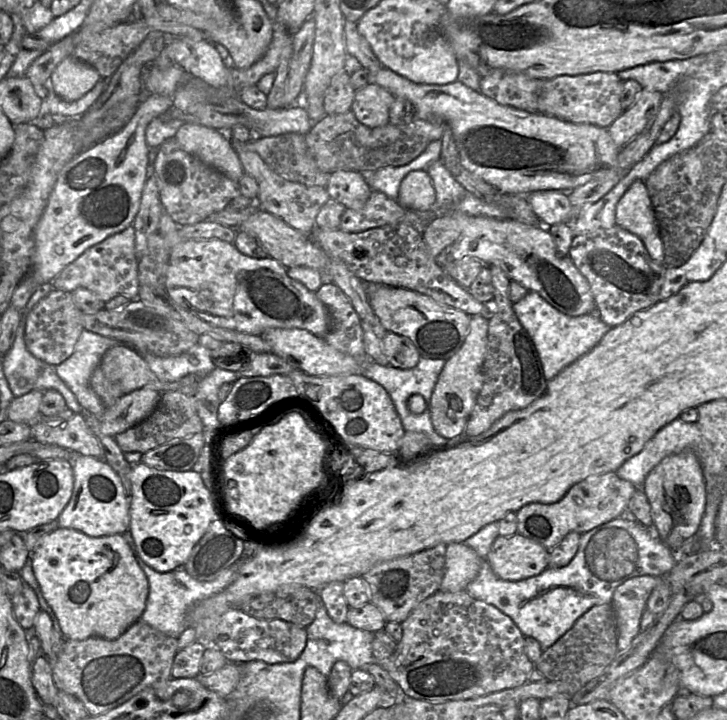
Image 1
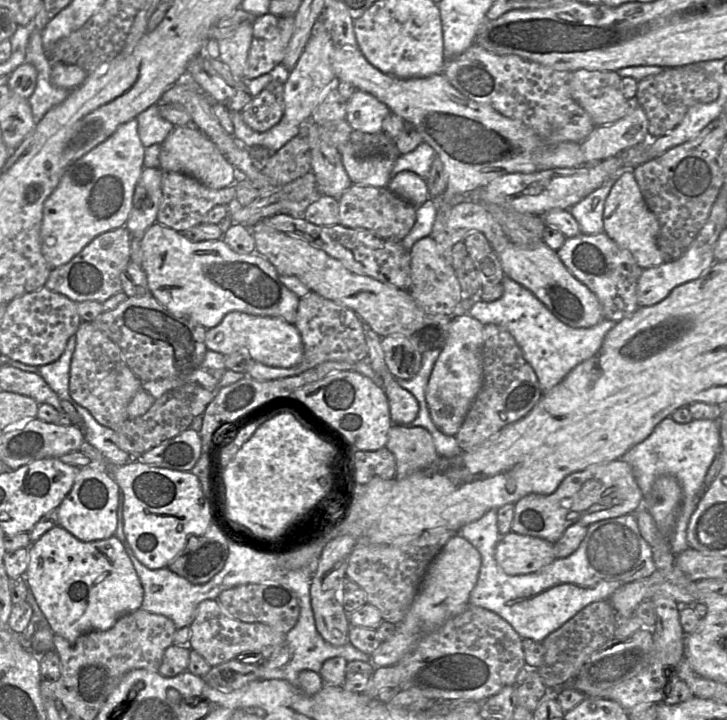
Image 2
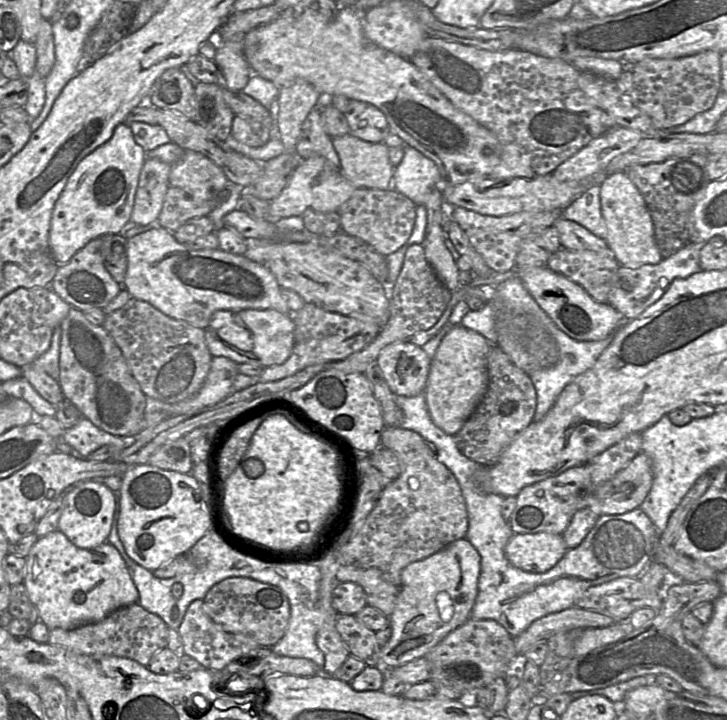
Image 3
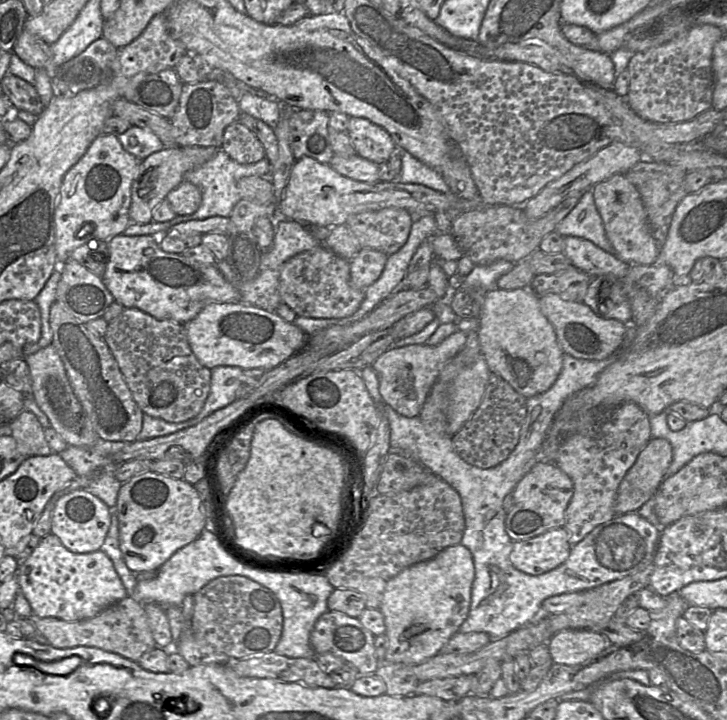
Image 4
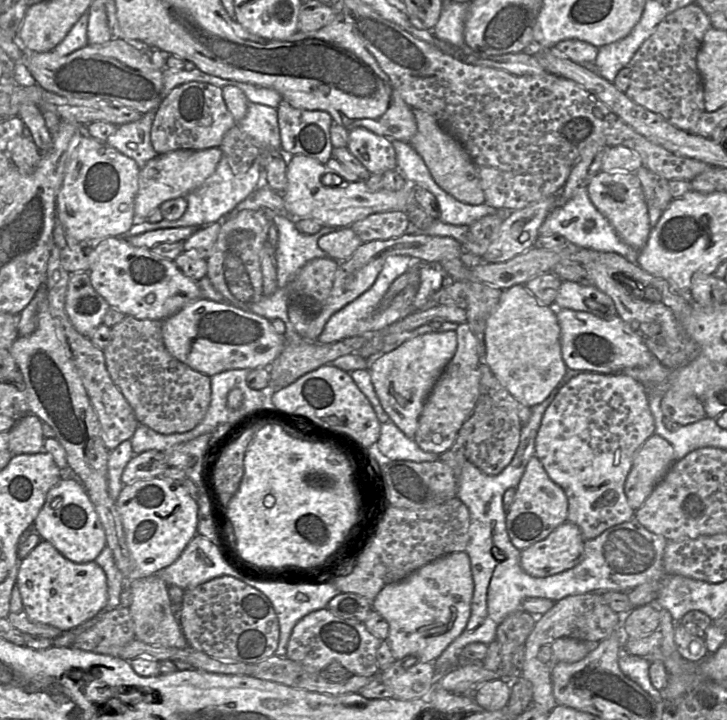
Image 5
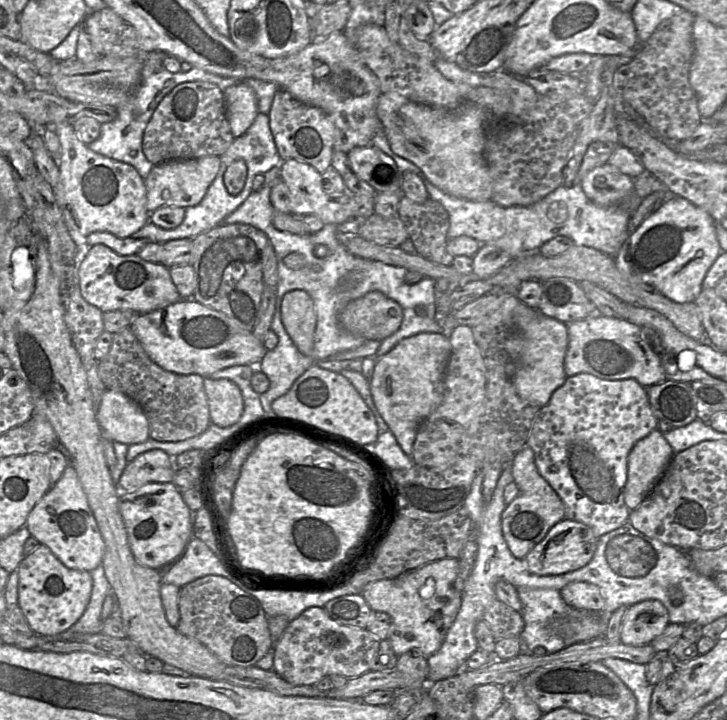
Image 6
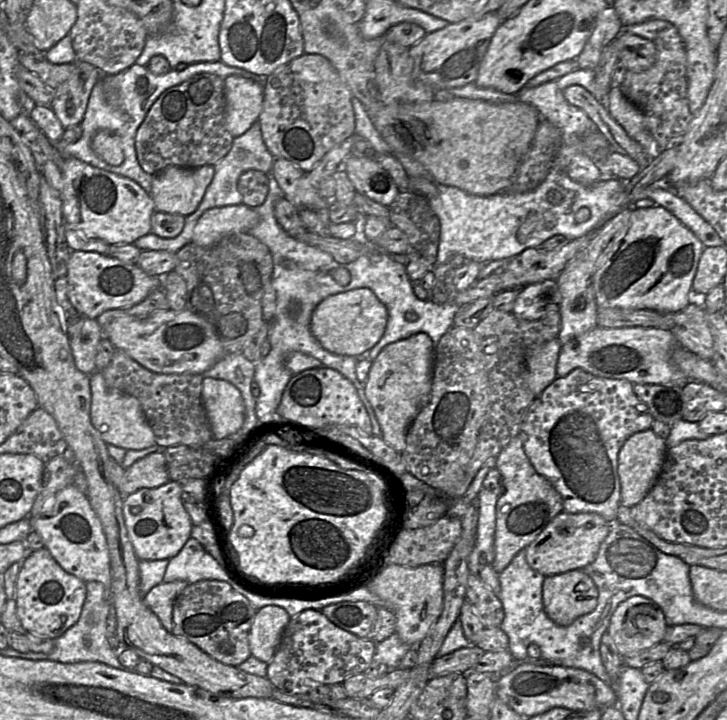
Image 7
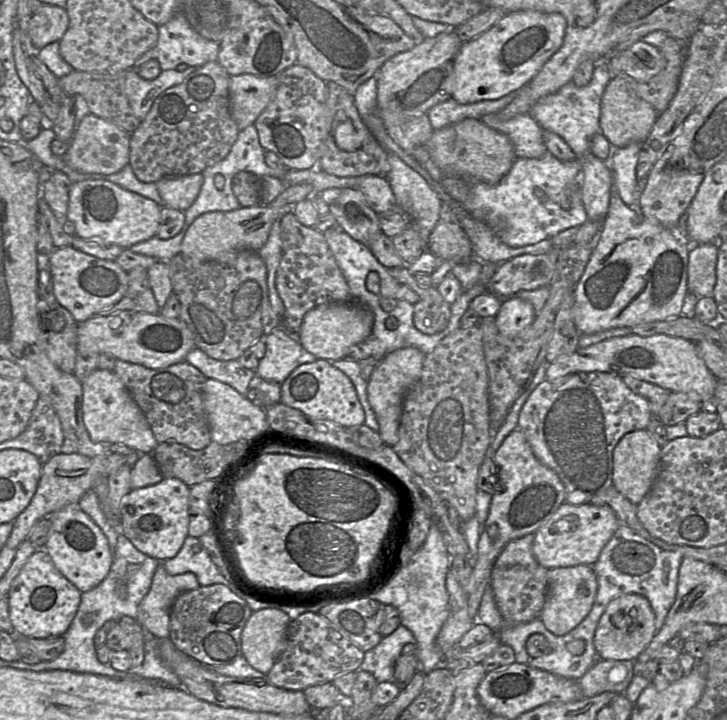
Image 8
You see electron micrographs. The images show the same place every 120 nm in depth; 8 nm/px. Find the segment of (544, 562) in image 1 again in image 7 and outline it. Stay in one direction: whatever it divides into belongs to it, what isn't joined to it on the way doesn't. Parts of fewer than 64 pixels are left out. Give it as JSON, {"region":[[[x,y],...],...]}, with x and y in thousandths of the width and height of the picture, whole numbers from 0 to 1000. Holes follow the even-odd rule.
{"region":[[[773,710],[724,760],[725,782],[750,801],[802,790],[821,774],[825,757],[836,743],[840,731],[840,726],[821,713],[781,713]]]}

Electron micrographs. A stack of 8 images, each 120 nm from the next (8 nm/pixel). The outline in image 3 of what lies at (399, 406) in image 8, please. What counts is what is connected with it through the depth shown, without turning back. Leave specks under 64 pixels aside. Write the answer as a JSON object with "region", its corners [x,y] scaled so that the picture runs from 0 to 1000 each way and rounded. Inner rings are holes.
{"region":[[[561,472],[530,481],[519,497],[538,544],[561,551],[585,544],[593,501],[578,481]]]}

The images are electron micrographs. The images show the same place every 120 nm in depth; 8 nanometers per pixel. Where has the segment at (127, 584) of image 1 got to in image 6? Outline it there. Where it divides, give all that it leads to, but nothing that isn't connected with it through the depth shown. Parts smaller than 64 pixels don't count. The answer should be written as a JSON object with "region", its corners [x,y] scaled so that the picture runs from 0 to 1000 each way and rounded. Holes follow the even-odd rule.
{"region":[[[59,756],[32,775],[25,799],[25,842],[52,883],[72,883],[94,875],[122,839],[128,814],[125,796],[91,788]]]}

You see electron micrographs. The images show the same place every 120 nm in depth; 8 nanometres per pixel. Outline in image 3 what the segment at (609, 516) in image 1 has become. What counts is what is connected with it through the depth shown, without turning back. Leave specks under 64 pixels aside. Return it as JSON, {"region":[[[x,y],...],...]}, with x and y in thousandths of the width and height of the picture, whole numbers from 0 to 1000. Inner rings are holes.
{"region":[[[886,628],[878,629],[860,650],[824,674],[816,672],[807,644],[788,647],[765,661],[721,676],[711,688],[710,704],[700,721],[700,728],[707,742],[740,739],[774,742],[788,715],[798,707],[810,706],[823,717],[828,717],[857,714],[880,704],[897,676],[898,665],[897,642]]]}

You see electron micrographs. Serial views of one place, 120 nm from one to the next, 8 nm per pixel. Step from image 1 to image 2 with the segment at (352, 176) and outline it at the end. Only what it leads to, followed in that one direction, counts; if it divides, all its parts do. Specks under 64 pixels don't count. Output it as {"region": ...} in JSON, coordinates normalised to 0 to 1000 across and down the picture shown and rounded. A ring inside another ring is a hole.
{"region":[[[440,196],[428,206],[428,238],[442,271],[466,275],[484,253],[462,204]]]}

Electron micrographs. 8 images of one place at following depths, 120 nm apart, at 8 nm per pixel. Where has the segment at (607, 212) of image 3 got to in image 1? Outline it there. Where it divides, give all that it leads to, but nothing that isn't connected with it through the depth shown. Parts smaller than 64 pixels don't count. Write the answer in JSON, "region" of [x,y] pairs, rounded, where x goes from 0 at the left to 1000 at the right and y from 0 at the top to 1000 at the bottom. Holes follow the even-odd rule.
{"region":[[[872,251],[847,286],[847,313],[878,328],[894,357],[913,364],[913,343],[901,293],[886,251]]]}

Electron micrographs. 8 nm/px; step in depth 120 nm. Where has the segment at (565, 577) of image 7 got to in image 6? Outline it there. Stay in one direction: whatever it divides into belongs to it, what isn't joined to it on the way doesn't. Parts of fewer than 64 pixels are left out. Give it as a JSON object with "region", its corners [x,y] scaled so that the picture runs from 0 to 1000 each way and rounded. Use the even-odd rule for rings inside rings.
{"region":[[[785,808],[770,819],[770,825],[776,835],[791,846],[828,849],[832,842],[827,819],[814,810]]]}

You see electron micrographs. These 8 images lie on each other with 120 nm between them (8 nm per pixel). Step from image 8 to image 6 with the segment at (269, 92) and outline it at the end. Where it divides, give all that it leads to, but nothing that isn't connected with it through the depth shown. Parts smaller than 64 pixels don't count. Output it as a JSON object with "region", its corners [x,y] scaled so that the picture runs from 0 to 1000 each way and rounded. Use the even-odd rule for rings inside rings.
{"region":[[[323,117],[308,126],[311,164],[320,189],[334,188],[356,157],[349,125],[338,117]]]}

